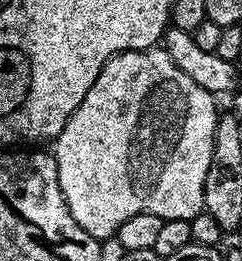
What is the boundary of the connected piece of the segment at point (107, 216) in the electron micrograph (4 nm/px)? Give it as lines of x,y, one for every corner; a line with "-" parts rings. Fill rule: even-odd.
162,47
135,49
111,57
94,79
94,87
86,91
86,99
54,139
58,183
78,227
104,242
115,238
118,227
139,213
158,215
163,221
191,221
194,215
204,212
204,188
218,116
216,101
194,79
182,75

